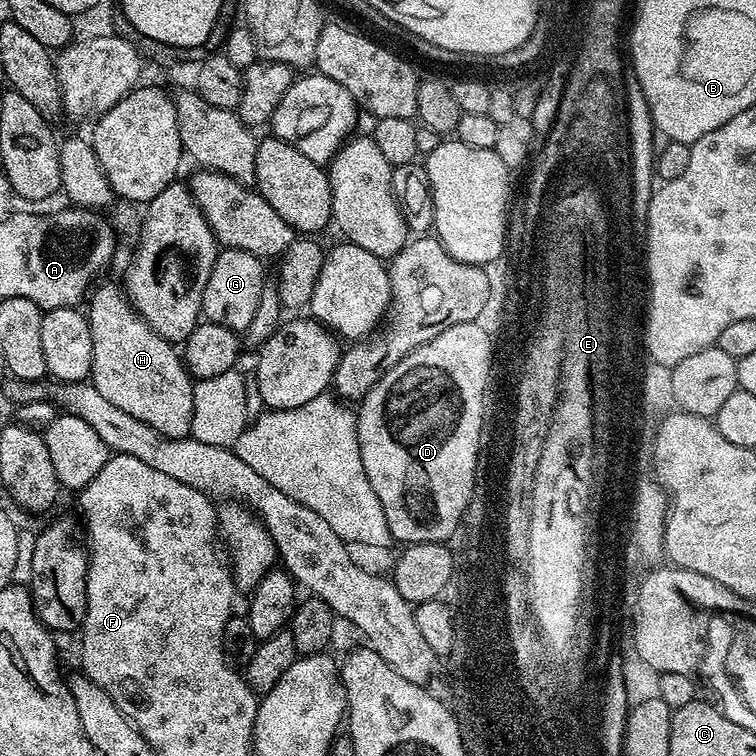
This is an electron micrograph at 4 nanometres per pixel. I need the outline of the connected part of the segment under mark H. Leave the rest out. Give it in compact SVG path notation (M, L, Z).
M97 283L87 297L86 315L90 324L90 338L94 346L92 359L92 374L90 382L110 402L110 406L118 406L118 410L126 410L138 422L149 424L159 436L165 440L183 440L192 431L192 411L194 410L193 377L189 376L187 368L179 351L174 349L173 341L164 340L149 324L137 314L128 300L128 294L119 283Z

